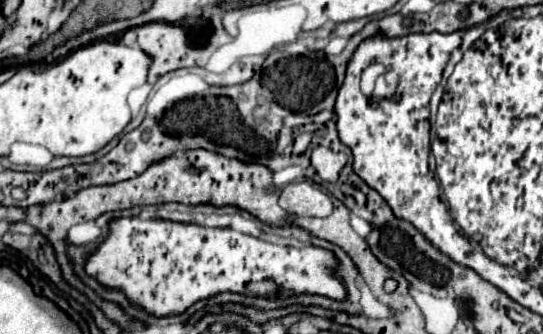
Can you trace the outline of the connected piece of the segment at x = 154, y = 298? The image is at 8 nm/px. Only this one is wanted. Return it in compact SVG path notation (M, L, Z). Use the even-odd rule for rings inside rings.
M138 217L128 219L114 219L110 223L110 235L108 239L98 247L96 253L92 253L86 261L86 271L94 275L102 285L116 287L126 293L126 297L144 307L148 313L154 313L156 317L164 315L176 315L186 311L192 303L206 299L218 291L236 291L242 293L247 284L266 281L274 281L278 289L298 289L298 293L316 293L332 299L344 299L346 289L342 281L334 275L334 267L338 261L334 259L332 251L320 249L320 247L284 247L266 243L260 239L254 239L250 235L242 235L232 229L220 229L220 227L188 227L172 221L142 221Z

